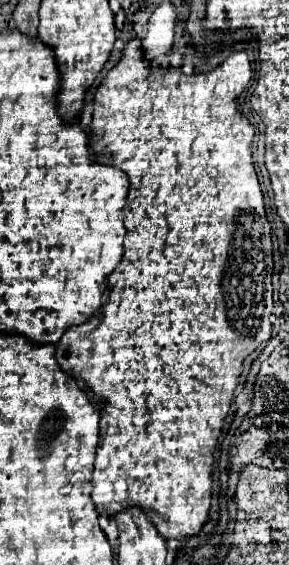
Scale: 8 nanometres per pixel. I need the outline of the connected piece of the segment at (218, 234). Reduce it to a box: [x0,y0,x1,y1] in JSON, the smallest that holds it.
[57,38,273,538]

